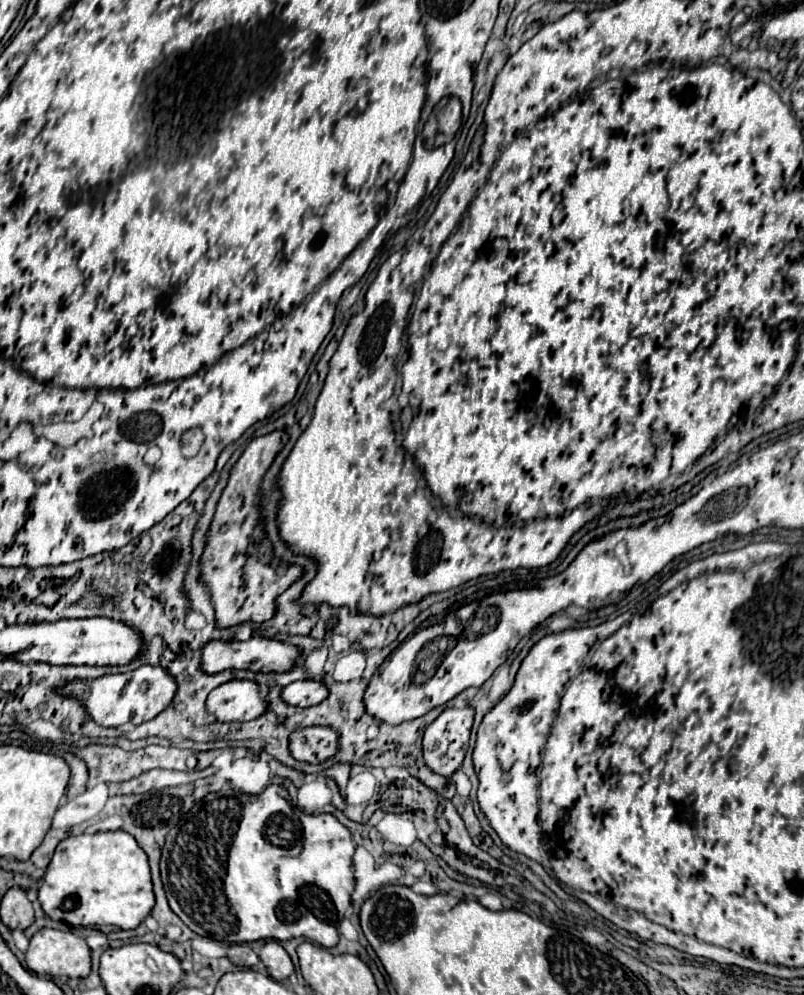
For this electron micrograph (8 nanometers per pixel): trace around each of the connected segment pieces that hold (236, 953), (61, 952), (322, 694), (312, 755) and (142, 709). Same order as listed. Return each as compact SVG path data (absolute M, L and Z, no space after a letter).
M231 944L227 958L239 968L253 968L259 964L259 956L247 944Z
M41 928L29 942L27 966L39 976L69 976L69 978L87 978L91 972L91 950L87 942L71 930Z
M321 680L291 682L281 690L281 700L291 706L315 706L327 698L327 686Z
M309 726L299 728L289 736L289 752L299 762L317 764L331 758L337 752L339 734L331 728Z
M139 666L127 674L109 674L97 680L73 680L61 686L57 692L65 698L73 698L81 702L81 706L89 712L89 716L101 726L123 726L127 722L143 724L163 712L173 700L177 690L175 680L157 666Z

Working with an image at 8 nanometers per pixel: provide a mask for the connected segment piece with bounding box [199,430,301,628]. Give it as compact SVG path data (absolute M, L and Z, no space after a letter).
M271 432L267 436L255 438L237 464L231 468L229 482L221 494L221 500L217 504L215 516L211 520L205 550L201 554L201 572L199 580L205 584L211 604L215 608L215 626L227 628L237 626L243 622L261 624L269 620L275 612L275 598L289 588L299 576L299 566L283 566L279 560L275 560L275 554L271 550L271 544L261 528L259 522L259 486L263 480L263 474L275 460L275 454L285 446L289 440L287 432Z

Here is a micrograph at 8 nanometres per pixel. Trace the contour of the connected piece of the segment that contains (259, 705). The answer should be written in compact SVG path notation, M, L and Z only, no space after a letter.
M231 680L207 696L207 712L215 716L217 722L243 722L259 718L267 702L259 696L259 686L251 680Z

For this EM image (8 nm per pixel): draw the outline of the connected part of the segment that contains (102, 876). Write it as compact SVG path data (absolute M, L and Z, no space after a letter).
M125 830L69 836L59 842L39 888L45 914L69 926L101 932L135 930L153 910L155 894L145 850Z

